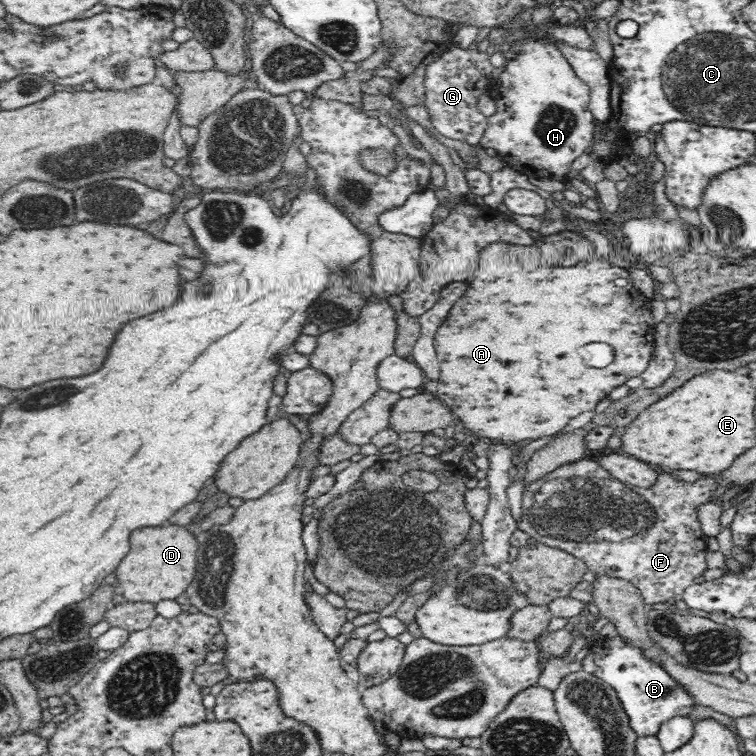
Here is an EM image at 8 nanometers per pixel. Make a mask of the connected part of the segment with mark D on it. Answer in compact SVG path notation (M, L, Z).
M188 526L142 528L132 536L132 552L118 566L118 582L130 602L155 605L162 600L176 600L192 584L198 566L198 544Z

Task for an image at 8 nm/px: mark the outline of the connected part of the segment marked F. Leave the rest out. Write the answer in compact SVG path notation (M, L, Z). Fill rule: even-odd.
M580 460L576 463L568 463L565 466L558 468L544 476L542 480L538 480L536 484L532 484L528 488L528 492L523 492L522 508L524 509L524 522L517 524L518 528L526 531L532 538L532 541L538 541L548 546L562 548L570 554L582 559L588 569L595 572L606 572L610 575L616 575L620 578L628 579L630 582L636 585L636 588L640 589L644 602L647 604L653 604L657 602L664 602L671 598L680 596L692 583L693 578L700 576L702 572L707 569L706 566L706 532L702 530L702 524L700 523L700 508L710 504L710 502L720 503L718 498L718 488L720 488L721 481L716 478L708 476L702 476L694 482L687 482L672 475L660 472L657 475L657 482L651 484L648 488L642 488L634 486L628 483L620 482L616 480L611 474L602 470L596 462L588 460Z

